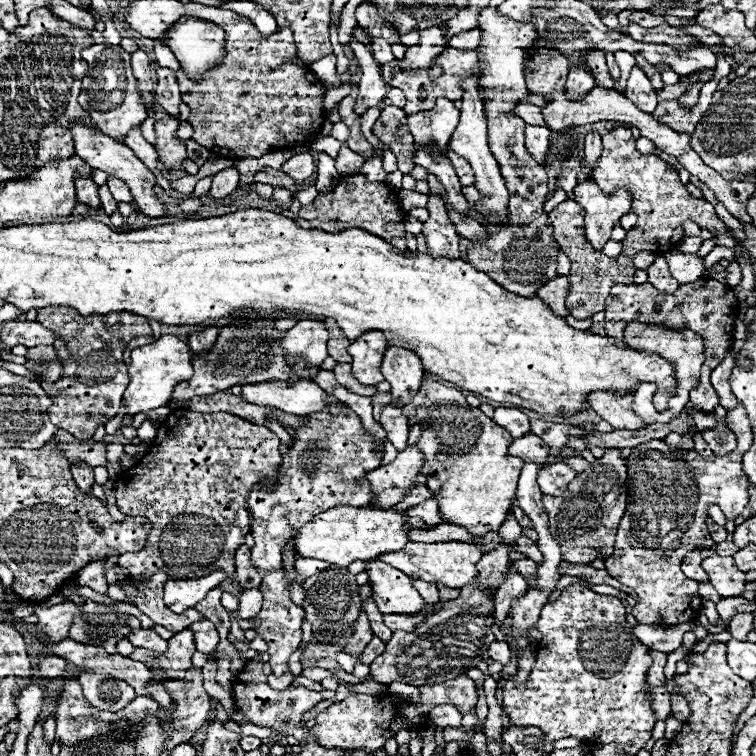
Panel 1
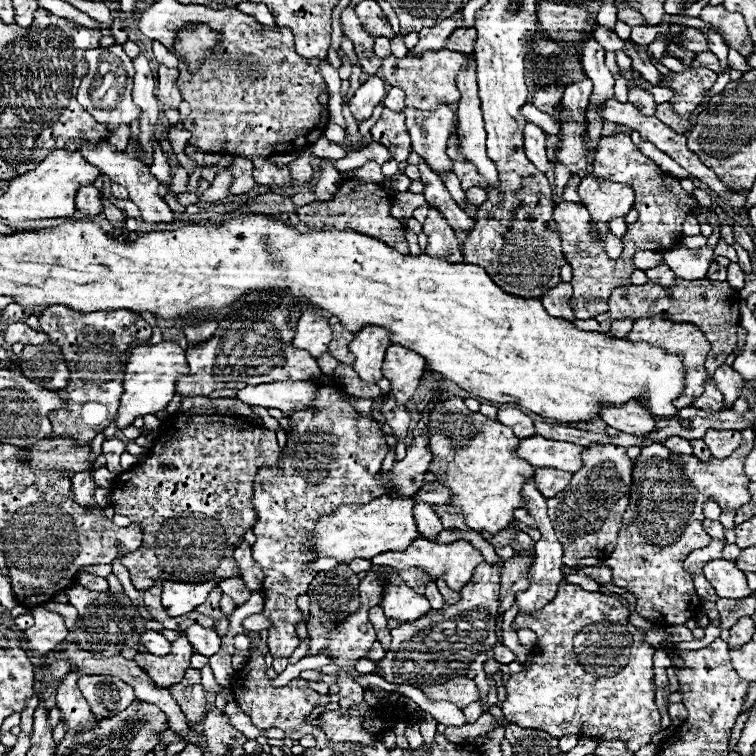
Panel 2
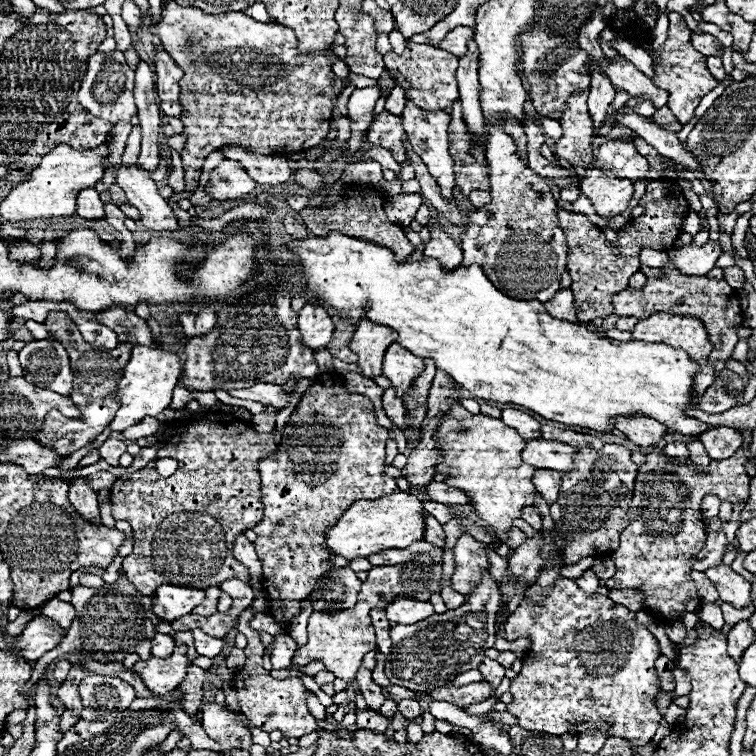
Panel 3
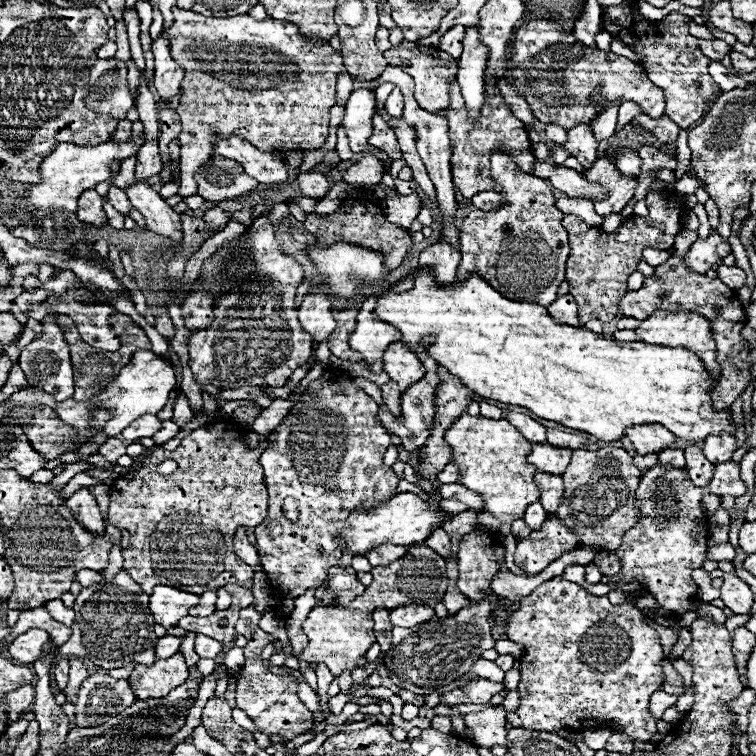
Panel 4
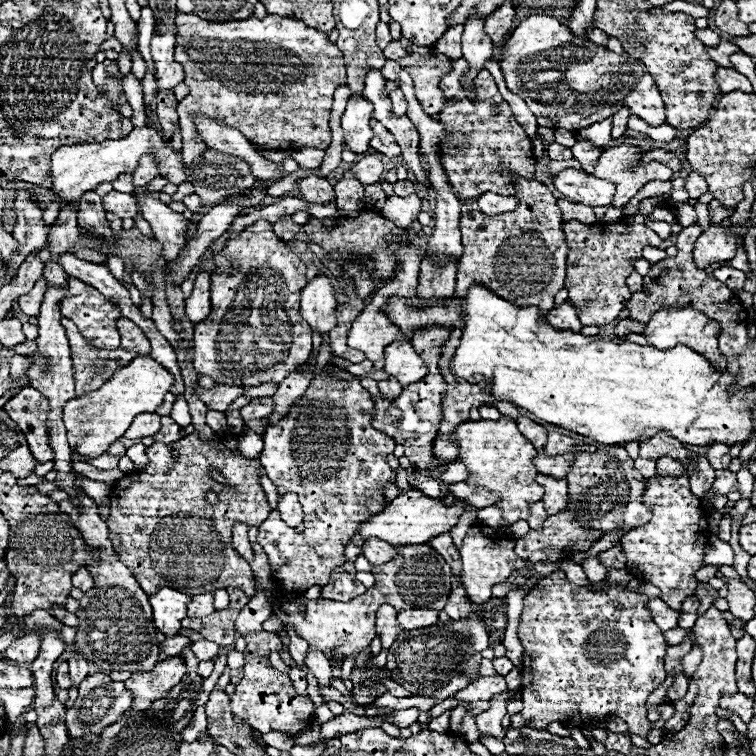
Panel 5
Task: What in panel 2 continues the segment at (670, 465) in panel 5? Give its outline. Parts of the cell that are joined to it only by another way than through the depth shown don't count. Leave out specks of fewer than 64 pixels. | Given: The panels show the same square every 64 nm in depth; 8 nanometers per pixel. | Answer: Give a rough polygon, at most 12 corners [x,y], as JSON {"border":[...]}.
{"border":[[670,436],[666,448],[692,454],[692,446],[686,438]]}

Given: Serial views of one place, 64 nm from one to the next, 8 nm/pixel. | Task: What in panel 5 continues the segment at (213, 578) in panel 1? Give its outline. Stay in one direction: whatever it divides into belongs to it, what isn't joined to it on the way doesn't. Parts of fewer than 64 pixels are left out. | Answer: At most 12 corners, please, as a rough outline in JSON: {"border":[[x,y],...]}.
{"border":[[174,588],[150,596],[154,624],[166,636],[180,630],[192,596]]}

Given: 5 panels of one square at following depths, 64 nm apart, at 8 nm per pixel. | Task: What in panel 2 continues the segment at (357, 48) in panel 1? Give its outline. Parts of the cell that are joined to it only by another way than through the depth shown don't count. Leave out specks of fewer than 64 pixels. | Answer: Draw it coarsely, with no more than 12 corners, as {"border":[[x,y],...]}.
{"border":[[378,76],[356,90],[350,110],[358,122],[372,116],[386,96]]}

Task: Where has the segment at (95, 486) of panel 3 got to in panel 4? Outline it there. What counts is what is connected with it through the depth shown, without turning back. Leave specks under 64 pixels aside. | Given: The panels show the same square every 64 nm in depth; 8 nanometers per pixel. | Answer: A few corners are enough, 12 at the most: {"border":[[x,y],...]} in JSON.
{"border":[[85,472],[78,473],[64,487],[61,498],[67,500],[80,487],[102,482]]}

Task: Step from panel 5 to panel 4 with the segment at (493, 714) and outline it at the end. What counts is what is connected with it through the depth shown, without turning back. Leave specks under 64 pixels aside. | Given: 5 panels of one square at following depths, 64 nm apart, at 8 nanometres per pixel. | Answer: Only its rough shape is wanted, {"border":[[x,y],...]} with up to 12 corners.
{"border":[[506,712],[463,714],[476,746],[507,746]]}

